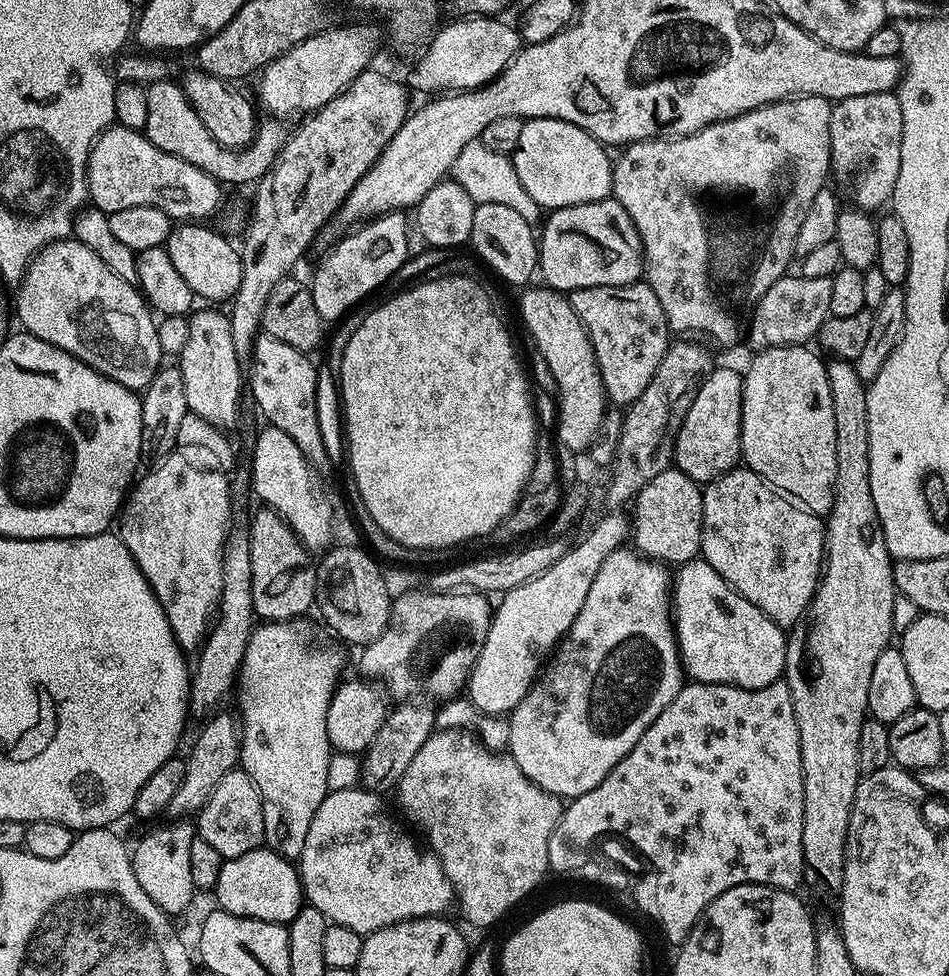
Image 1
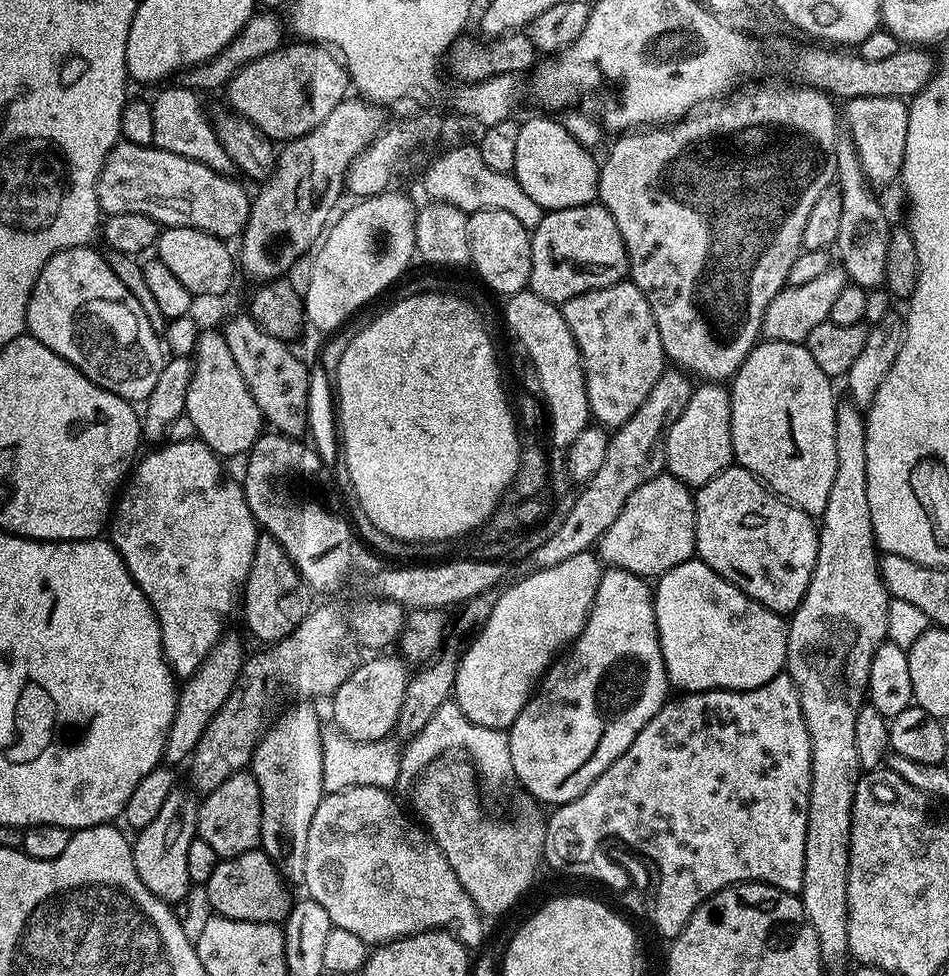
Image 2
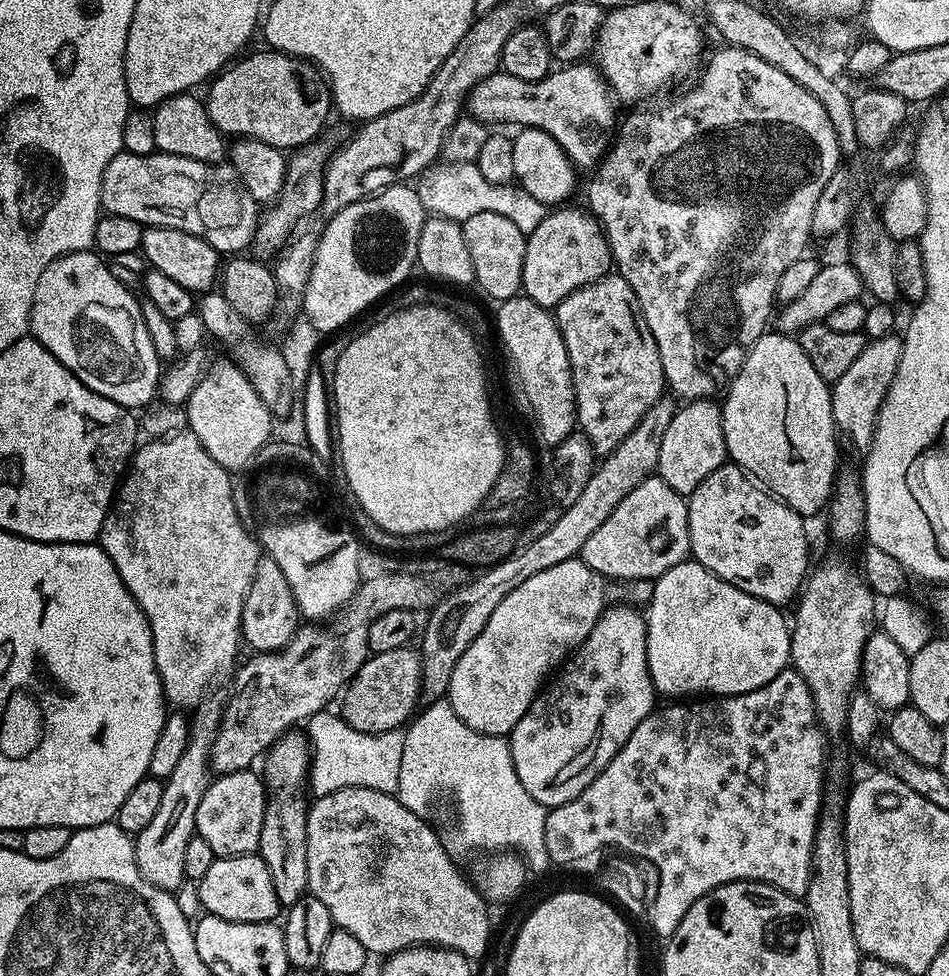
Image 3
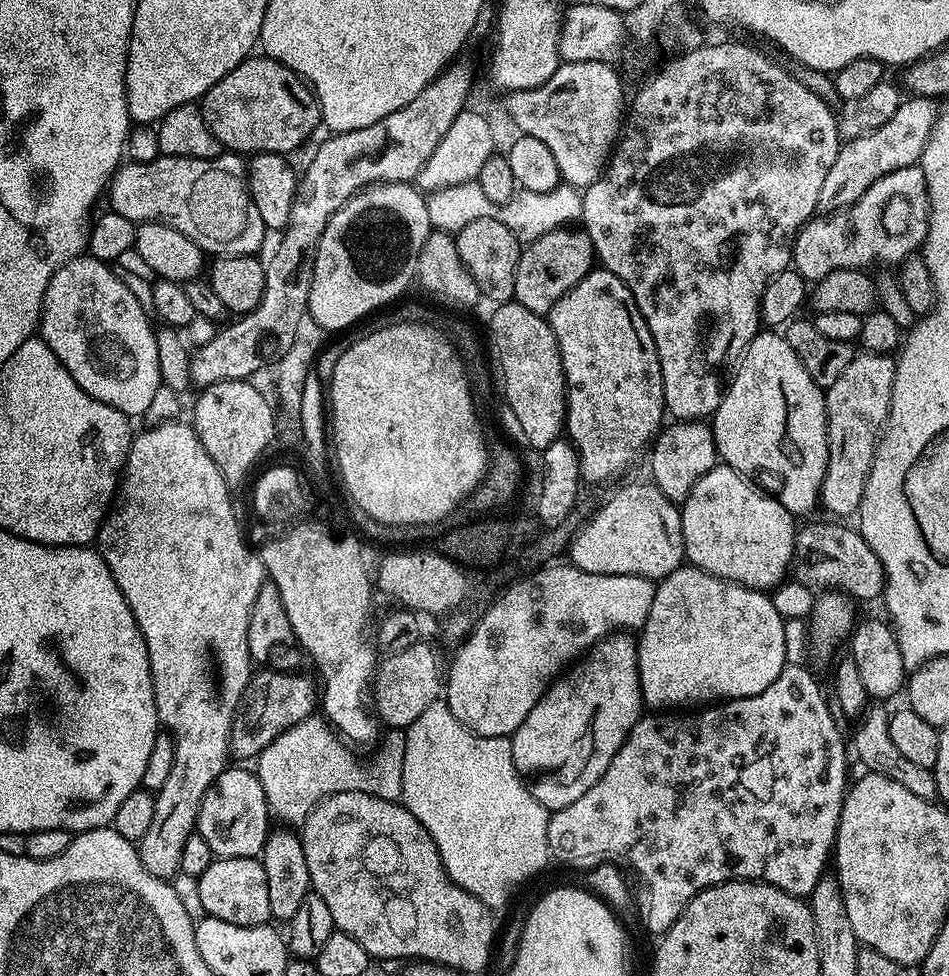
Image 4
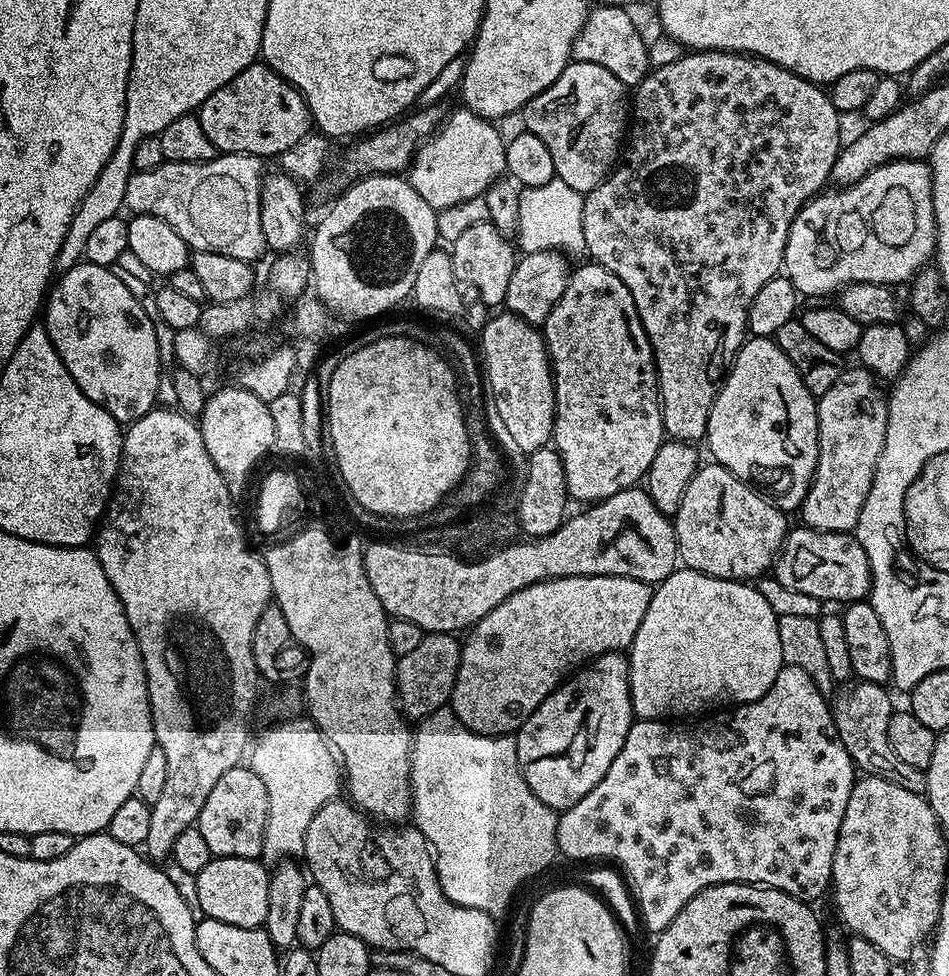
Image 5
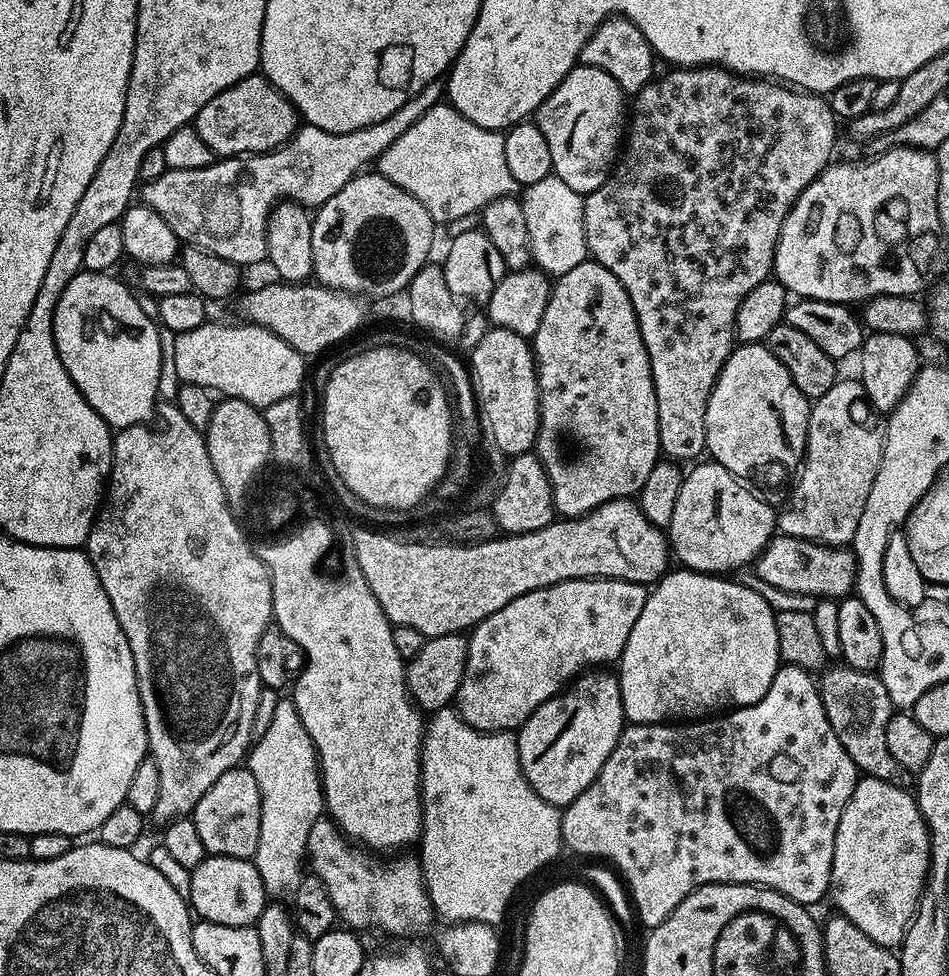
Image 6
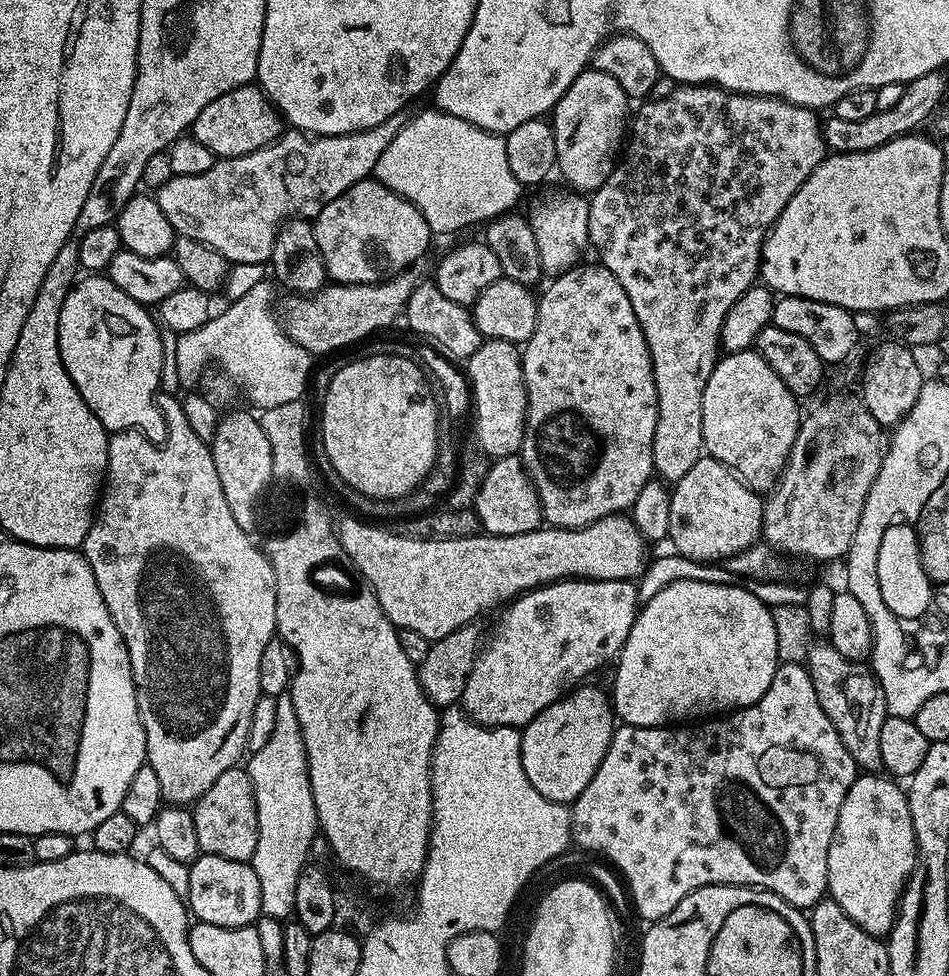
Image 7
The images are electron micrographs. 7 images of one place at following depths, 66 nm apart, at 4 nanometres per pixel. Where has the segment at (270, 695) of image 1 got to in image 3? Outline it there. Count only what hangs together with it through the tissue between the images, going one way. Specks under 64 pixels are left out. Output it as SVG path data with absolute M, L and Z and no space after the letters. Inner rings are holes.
M293 730L285 732L263 757L262 779L266 785L268 805L262 822L259 856L270 870L274 894L282 906L299 902L308 892L308 867L306 866L306 822L308 808L303 792L309 783L310 749L307 735Z

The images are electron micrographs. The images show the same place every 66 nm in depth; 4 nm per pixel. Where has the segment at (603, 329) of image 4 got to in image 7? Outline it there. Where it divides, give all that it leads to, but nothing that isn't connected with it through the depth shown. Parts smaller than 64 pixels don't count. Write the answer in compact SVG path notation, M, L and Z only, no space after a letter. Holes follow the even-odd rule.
M599 262L584 263L577 263L575 268L561 272L544 293L539 293L534 334L530 334L527 344L523 345L520 361L524 371L524 437L518 455L536 488L543 523L553 528L585 528L607 516L627 513L642 486L646 486L646 482L654 476L652 447L658 422L658 390L654 386L650 350L646 346L642 326L638 326L638 318L634 318L634 306L630 306L630 298L626 298L626 290L622 290L618 278L614 278L614 274L610 274L610 270Z

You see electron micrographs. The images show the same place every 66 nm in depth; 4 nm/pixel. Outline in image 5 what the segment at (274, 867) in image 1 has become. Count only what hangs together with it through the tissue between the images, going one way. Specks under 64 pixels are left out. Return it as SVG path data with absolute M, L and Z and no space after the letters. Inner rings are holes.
M217 856L200 871L194 878L196 884L197 909L204 911L203 915L210 920L226 922L230 926L243 928L259 928L269 919L268 903L270 890L268 889L269 869L259 859L230 858Z

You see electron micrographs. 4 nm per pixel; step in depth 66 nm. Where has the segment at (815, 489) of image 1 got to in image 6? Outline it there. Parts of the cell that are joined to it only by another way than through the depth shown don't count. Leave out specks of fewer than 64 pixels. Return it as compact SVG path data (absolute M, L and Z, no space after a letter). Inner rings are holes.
M763 343L740 344L733 347L728 361L716 379L710 398L706 402L706 442L707 455L715 463L726 466L730 474L749 485L764 484L768 480L768 468L799 469L804 459L804 447L808 437L808 397L794 386L790 374L774 354Z

